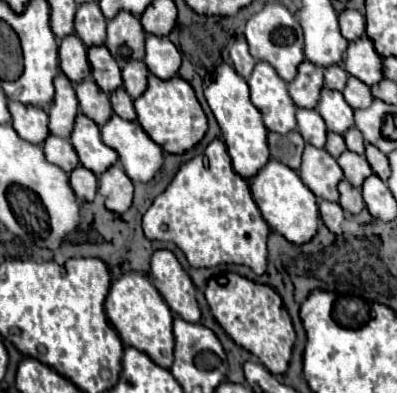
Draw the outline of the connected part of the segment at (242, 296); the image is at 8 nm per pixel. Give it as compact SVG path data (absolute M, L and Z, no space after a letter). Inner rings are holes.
M225 272L223 276L227 284L219 284L217 278L211 278L205 288L205 298L209 302L213 318L219 322L219 326L231 336L231 340L237 346L257 356L273 374L277 376L283 374L291 358L295 330L287 310L283 308L279 294L271 286L251 282L239 274Z

